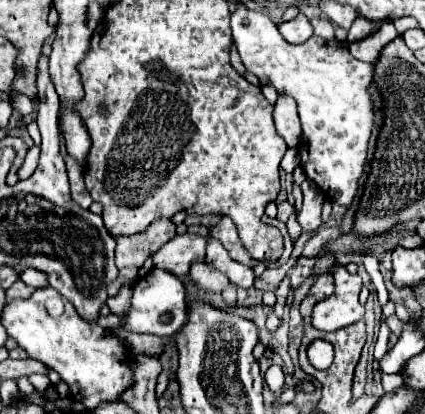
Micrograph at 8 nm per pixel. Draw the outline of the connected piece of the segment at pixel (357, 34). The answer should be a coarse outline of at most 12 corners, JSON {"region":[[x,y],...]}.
{"region":[[357,16],[347,42],[359,42],[379,30],[381,22]]}

